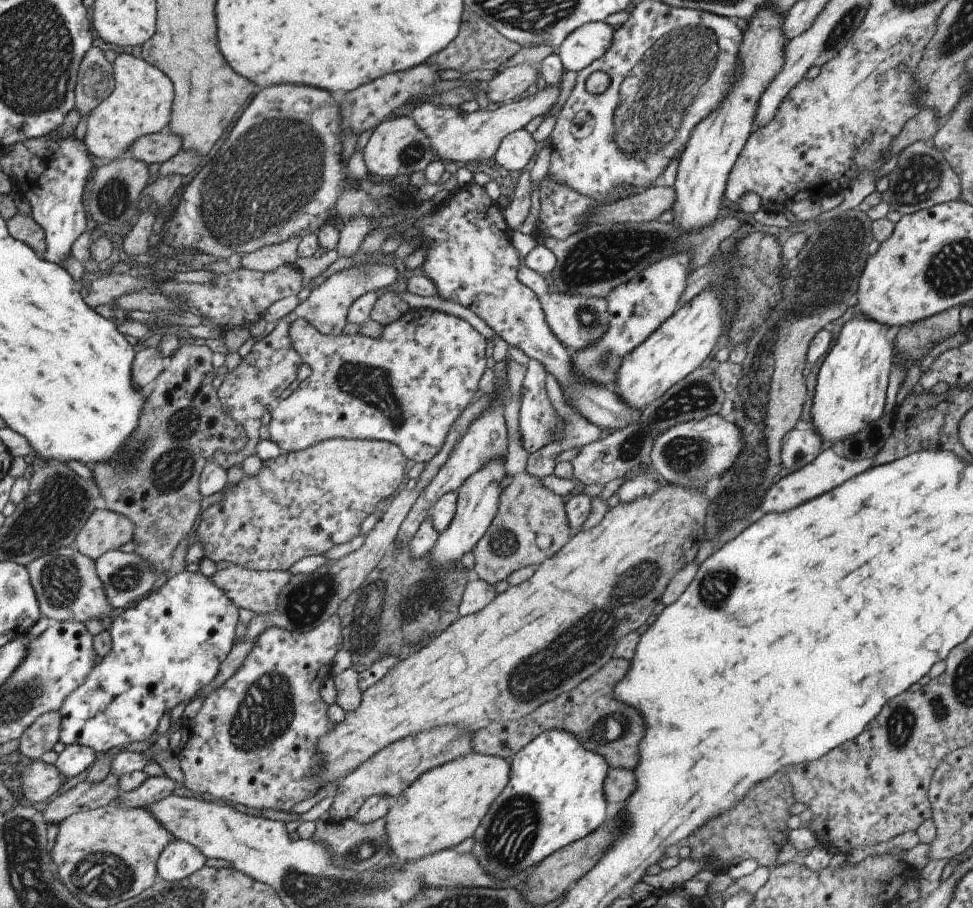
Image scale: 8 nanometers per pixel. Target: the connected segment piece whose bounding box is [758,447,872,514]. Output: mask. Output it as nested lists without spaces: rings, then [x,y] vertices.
[[[829,447],[822,448],[820,453],[813,459],[813,462],[806,464],[799,470],[783,476],[774,484],[771,484],[764,492],[758,509],[762,514],[767,514],[767,512],[787,512],[787,510],[799,506],[801,502],[811,500],[811,498],[823,494],[825,490],[831,490],[831,488],[843,484],[844,480],[867,470],[871,461],[872,458],[851,462],[846,458],[840,457]]]

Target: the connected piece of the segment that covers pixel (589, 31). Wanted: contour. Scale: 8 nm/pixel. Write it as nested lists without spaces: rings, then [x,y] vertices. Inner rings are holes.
[[[601,21],[585,23],[573,29],[557,48],[565,71],[580,71],[593,62],[608,46],[614,28]]]

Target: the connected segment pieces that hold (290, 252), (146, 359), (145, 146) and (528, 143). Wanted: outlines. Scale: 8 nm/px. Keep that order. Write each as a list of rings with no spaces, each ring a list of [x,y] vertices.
[[[301,235],[291,236],[285,242],[259,248],[255,254],[247,254],[239,259],[239,267],[260,273],[274,272],[281,266],[293,264],[296,260],[296,248]]]
[[[155,348],[139,350],[135,352],[131,363],[132,385],[138,391],[145,394],[151,392],[154,380],[166,366],[167,358],[161,358],[161,354]]]
[[[167,128],[159,134],[139,137],[130,147],[129,155],[142,163],[165,162],[177,154],[181,148],[181,138],[171,134]]]
[[[524,128],[510,132],[501,139],[490,164],[497,163],[509,172],[523,170],[535,152],[535,143]]]

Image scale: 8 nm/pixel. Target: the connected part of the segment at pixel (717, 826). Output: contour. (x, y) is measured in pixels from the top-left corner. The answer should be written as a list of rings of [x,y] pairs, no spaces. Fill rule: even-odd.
[[[777,771],[775,775],[757,783],[732,809],[711,819],[684,841],[684,844],[690,848],[689,858],[691,860],[701,860],[705,865],[705,869],[713,872],[713,874],[717,870],[727,872],[730,866],[746,858],[754,858],[758,867],[765,866],[765,868],[771,870],[775,867],[777,854],[779,854],[781,846],[788,838],[789,829],[785,826],[785,822],[791,816],[789,810],[796,801],[793,794],[789,779],[783,771]]]

